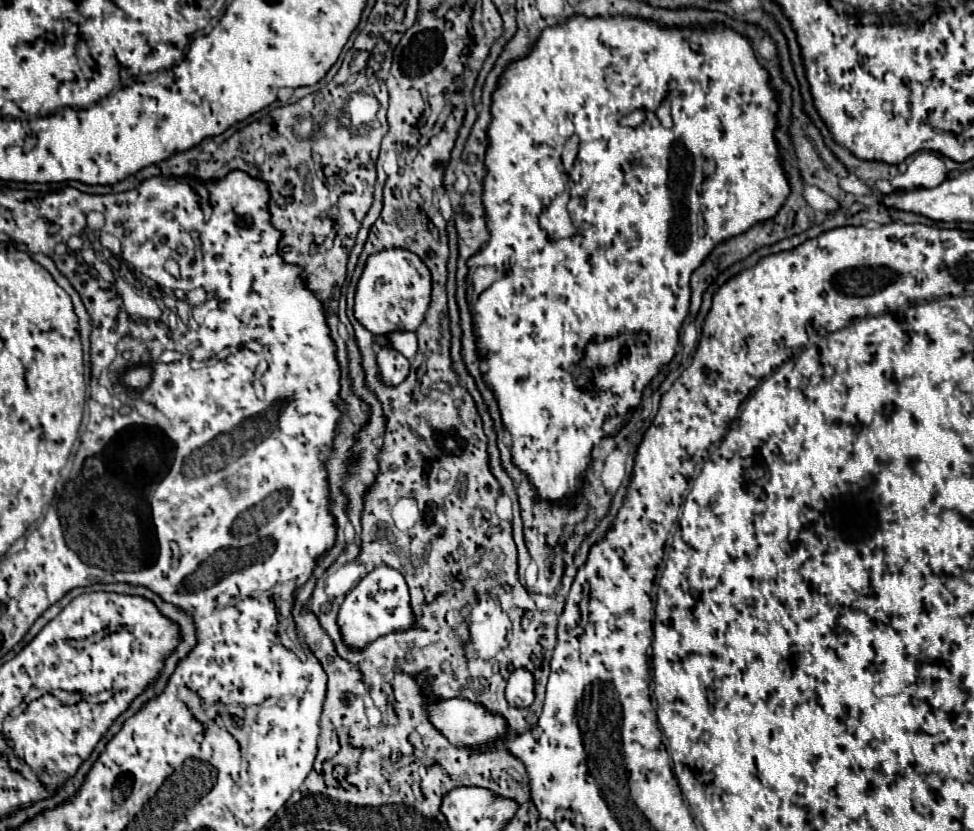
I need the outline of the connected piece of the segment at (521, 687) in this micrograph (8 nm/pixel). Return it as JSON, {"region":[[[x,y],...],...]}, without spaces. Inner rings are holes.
{"region":[[[525,667],[515,669],[507,681],[507,689],[505,689],[507,701],[511,707],[529,707],[535,699],[535,679],[533,673]]]}

